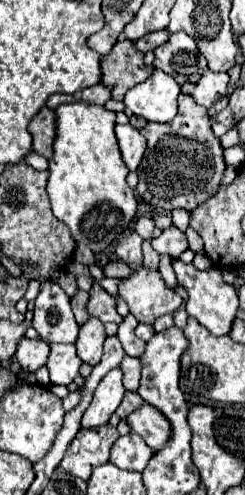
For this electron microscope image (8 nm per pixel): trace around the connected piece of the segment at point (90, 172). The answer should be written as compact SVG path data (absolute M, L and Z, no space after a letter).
M72 102L72 104L60 104L56 108L56 138L54 138L54 156L50 160L48 172L48 198L52 204L54 216L64 222L70 228L70 234L76 242L82 242L90 246L92 252L102 252L106 250L120 234L122 230L128 230L134 214L136 214L136 194L134 190L126 184L126 174L128 168L122 162L116 134L114 134L114 122L116 114L106 110L104 106L98 104L88 104L88 102Z

